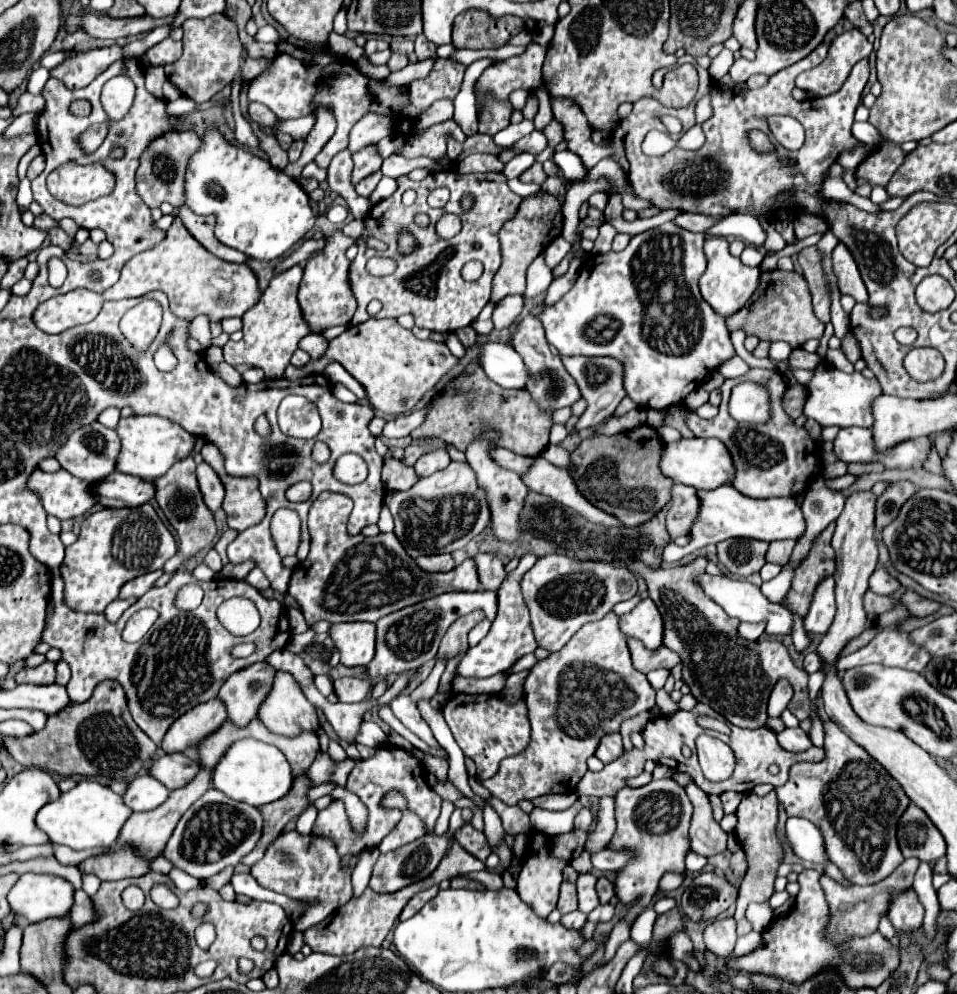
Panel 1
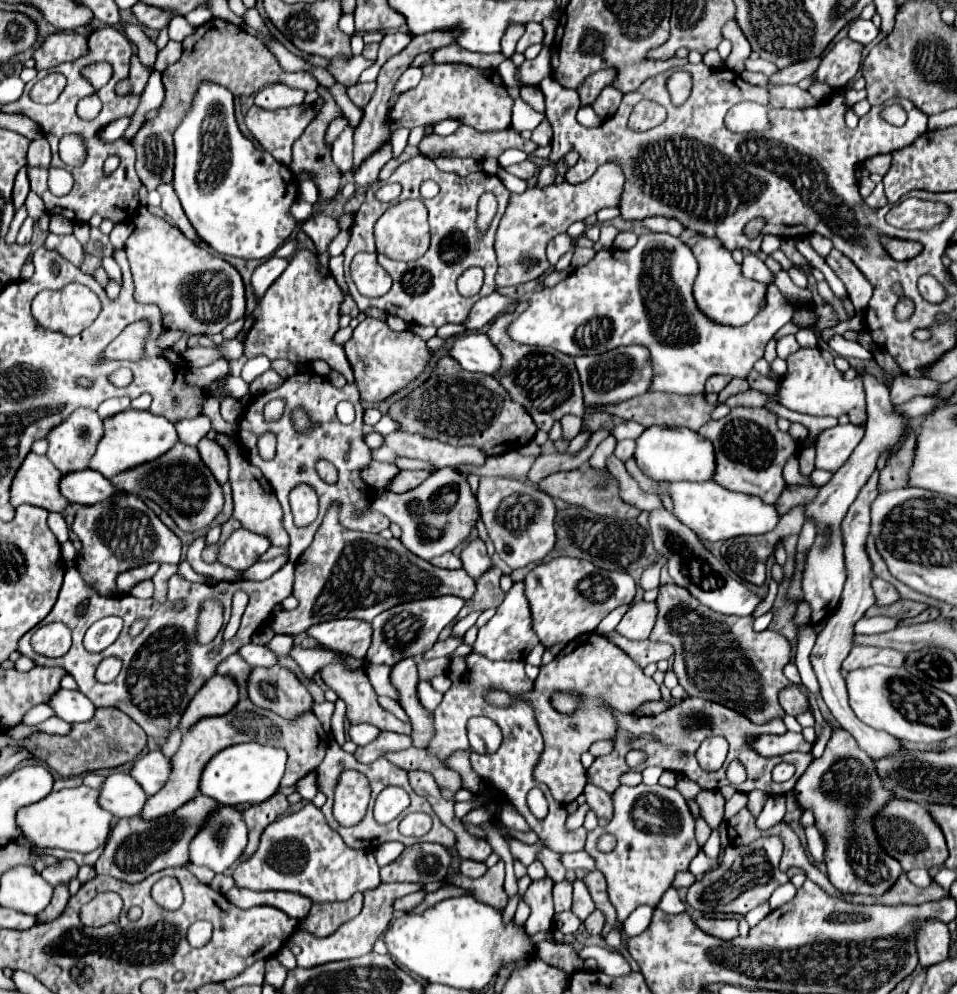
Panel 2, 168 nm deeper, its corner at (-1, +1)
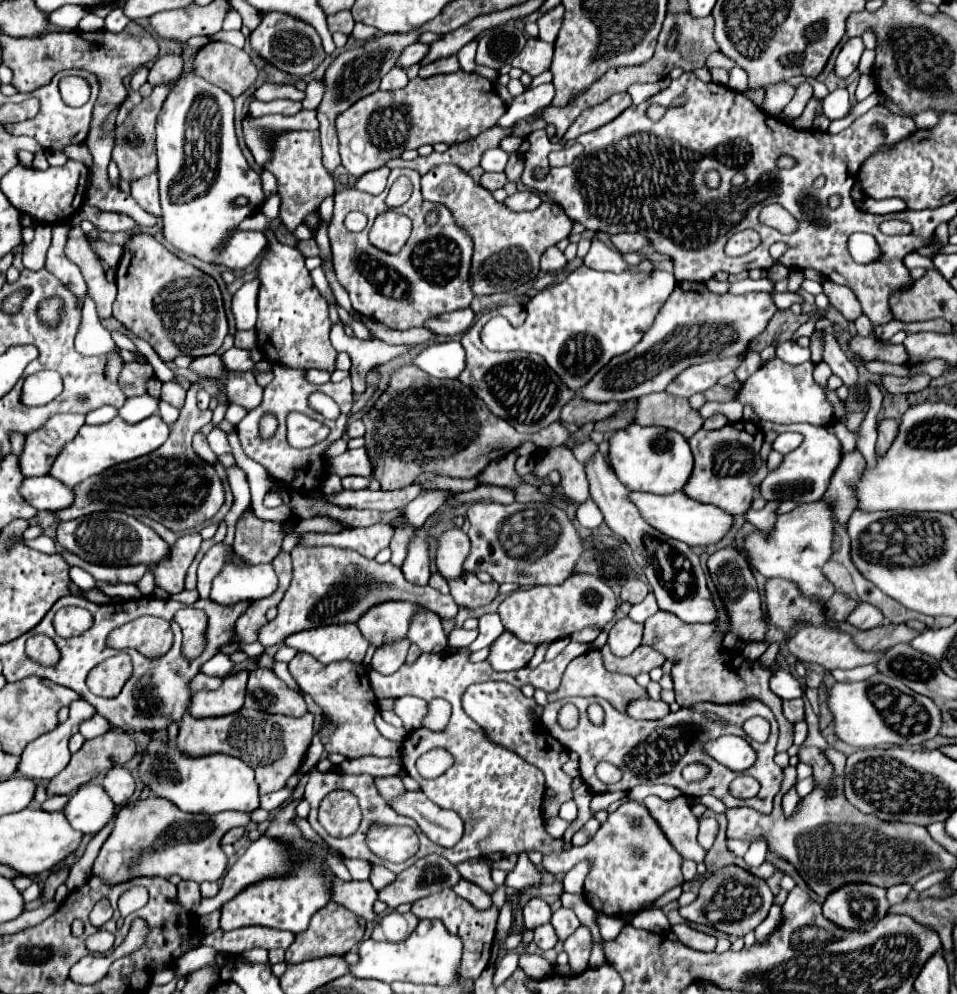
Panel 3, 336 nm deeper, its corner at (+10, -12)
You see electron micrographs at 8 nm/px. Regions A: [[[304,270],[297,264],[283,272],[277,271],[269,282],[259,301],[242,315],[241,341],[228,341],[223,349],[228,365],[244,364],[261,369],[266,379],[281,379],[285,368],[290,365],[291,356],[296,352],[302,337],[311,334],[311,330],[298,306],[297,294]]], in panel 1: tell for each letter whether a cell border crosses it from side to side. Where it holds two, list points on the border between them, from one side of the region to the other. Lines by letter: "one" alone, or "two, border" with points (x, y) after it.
A: one

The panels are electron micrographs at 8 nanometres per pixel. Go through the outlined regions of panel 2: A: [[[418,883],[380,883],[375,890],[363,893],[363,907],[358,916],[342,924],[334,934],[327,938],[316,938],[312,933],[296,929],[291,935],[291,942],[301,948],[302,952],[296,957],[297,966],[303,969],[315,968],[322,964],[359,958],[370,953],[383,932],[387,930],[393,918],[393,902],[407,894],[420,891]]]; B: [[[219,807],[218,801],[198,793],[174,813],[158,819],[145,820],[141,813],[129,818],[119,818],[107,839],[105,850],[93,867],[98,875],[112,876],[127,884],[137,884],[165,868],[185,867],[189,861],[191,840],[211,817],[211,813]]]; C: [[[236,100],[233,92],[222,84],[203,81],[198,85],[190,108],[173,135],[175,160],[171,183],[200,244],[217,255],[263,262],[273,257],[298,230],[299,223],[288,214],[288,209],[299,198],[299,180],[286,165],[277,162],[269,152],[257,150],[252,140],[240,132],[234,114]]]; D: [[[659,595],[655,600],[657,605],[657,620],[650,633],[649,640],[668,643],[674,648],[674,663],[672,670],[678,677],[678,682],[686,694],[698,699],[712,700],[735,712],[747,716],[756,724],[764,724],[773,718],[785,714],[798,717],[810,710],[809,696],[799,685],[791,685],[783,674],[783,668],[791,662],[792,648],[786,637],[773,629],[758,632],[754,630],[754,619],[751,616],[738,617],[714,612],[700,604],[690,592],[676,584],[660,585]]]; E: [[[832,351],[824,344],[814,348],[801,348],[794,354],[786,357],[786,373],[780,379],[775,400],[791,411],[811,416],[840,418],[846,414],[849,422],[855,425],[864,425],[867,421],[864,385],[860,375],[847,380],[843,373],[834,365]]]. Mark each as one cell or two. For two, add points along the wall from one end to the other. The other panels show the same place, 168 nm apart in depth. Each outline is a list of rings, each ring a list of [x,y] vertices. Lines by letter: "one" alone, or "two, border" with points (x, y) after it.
A: one
B: one
C: one
D: two, border (790, 685), (786, 686), (778, 694), (778, 703), (785, 713)
E: one

